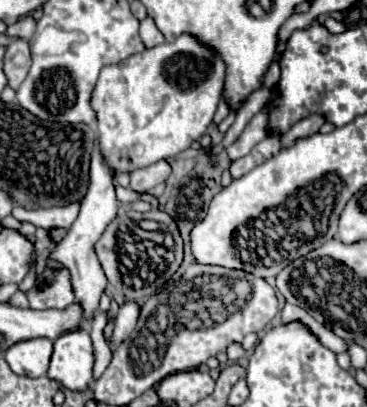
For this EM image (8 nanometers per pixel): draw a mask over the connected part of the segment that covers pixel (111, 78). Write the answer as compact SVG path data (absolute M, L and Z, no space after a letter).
M182 34L174 42L164 42L130 56L124 62L104 66L92 94L92 108L98 114L98 142L106 162L114 174L132 172L150 166L158 160L168 160L178 152L190 148L194 140L204 136L210 126L218 102L222 100L226 68L224 60L214 48L208 48L192 34Z

